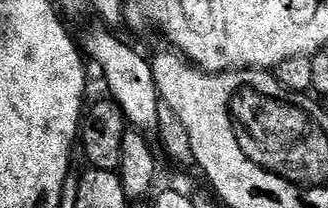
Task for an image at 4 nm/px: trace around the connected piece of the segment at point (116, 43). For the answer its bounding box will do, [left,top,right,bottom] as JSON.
[83,28,161,132]

